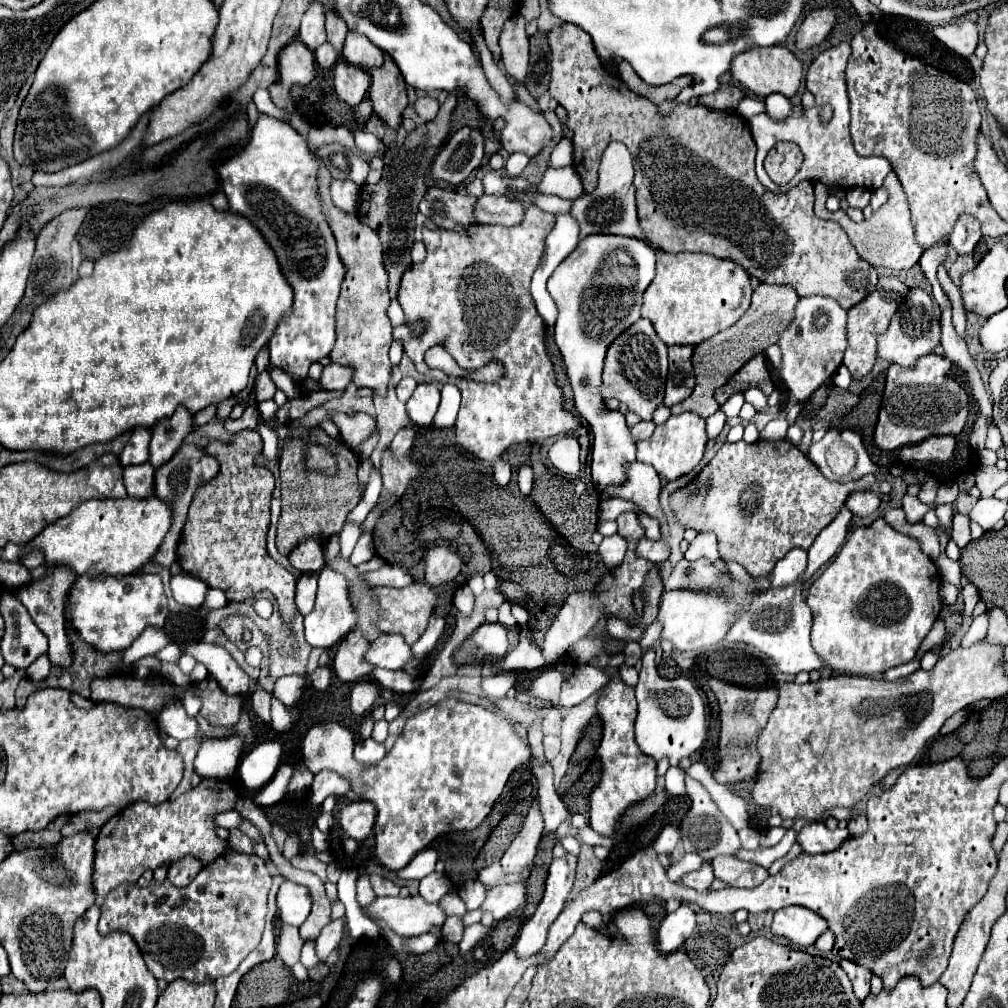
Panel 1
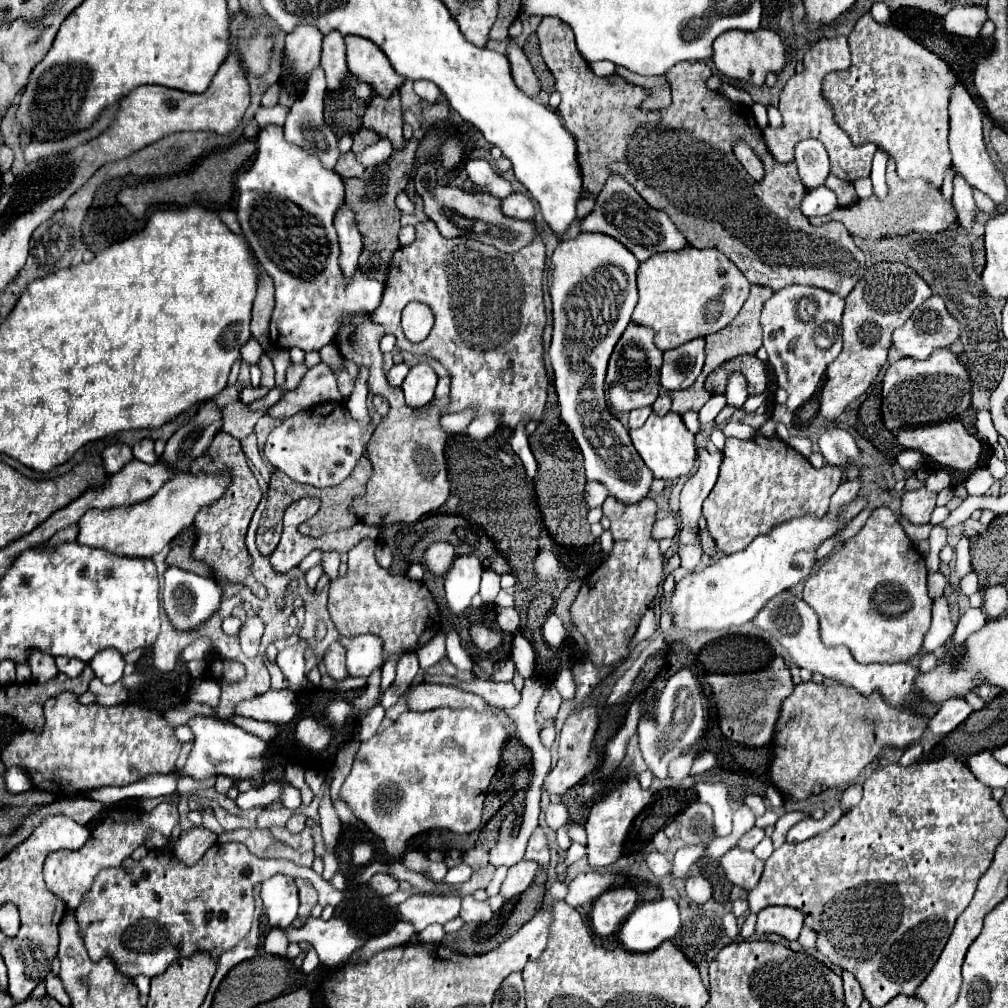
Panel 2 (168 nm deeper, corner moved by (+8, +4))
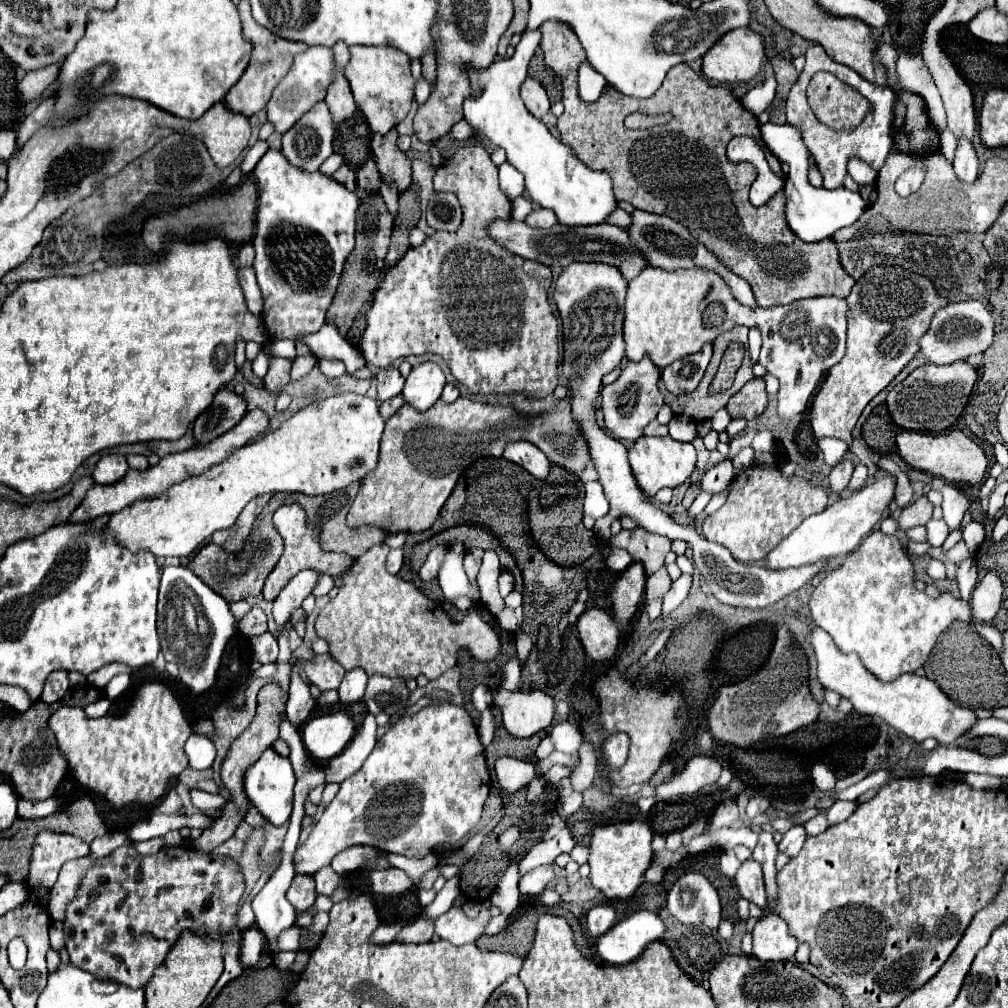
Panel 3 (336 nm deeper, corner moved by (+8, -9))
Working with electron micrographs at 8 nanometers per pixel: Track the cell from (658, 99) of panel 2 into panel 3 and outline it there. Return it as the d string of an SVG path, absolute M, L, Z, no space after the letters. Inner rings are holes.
M632 113L626 117L624 125L628 125L628 129L646 129L646 127L652 127L652 125L664 125L668 123L672 117L670 115L660 115L660 117L648 117L648 115L642 115L642 113Z

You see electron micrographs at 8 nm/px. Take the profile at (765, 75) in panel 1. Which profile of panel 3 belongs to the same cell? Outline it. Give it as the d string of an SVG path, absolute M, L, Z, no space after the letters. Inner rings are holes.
M734 29L732 33L728 33L728 37L716 41L714 47L704 55L702 71L708 79L714 79L718 83L744 83L760 73L764 57L766 57L766 45L758 33L750 29Z

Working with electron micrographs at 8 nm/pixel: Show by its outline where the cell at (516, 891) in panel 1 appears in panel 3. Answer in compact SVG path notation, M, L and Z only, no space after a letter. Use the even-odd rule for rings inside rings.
M540 865L540 867L528 871L526 875L520 877L520 883L518 883L520 895L536 897L536 895L540 895L552 883L552 879L554 879L552 865Z

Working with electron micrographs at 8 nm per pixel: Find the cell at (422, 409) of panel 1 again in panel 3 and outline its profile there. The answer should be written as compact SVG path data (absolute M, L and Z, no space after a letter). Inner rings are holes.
M422 363L418 367L412 367L410 375L406 377L402 395L406 403L412 405L414 409L426 411L438 401L444 385L446 385L446 379L440 365Z

